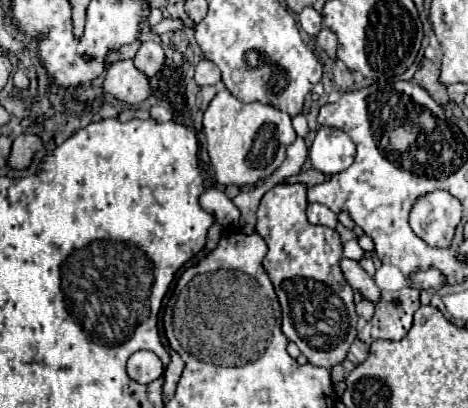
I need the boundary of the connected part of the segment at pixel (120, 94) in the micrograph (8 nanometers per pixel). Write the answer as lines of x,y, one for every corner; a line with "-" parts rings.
121,60
111,64
103,88
119,102
133,104
133,106
143,102
151,94
149,78
139,68
135,68
133,60

